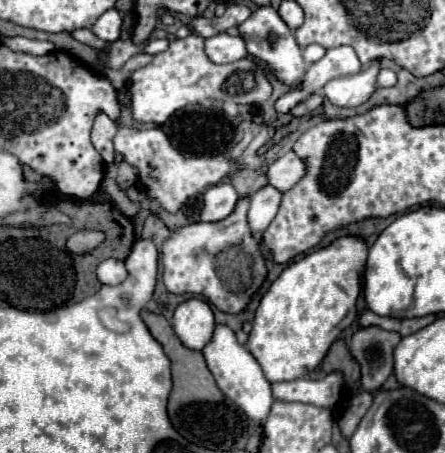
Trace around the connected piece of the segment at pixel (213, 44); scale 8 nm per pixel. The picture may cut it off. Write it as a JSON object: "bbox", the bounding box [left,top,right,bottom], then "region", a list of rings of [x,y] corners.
{"bbox":[204,34,248,64],"region":[[[216,34],[212,38],[206,38],[204,52],[216,64],[236,62],[240,58],[246,58],[248,54],[244,40],[240,36],[230,36],[230,34]]]}

